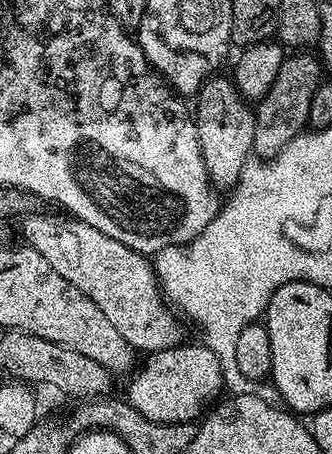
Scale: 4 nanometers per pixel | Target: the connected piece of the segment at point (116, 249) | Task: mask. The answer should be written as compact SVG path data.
M35 214L24 216L20 222L24 242L41 254L55 273L85 293L136 352L163 352L184 342L180 320L165 302L148 256L129 249L129 245L121 245L121 241L113 241L113 237L105 237L105 233L74 217Z

